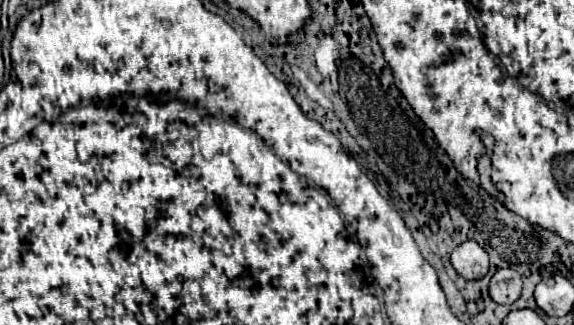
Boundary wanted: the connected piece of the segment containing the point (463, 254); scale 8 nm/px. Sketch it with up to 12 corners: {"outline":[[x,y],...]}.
{"outline":[[475,241],[451,253],[451,265],[463,279],[487,275],[489,257]]}

